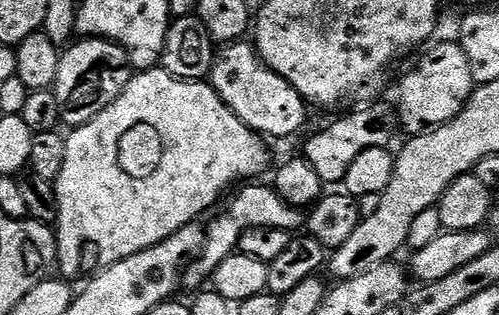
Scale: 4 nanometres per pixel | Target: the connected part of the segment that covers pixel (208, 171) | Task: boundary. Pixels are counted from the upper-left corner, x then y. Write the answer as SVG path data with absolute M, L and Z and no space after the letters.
M152 69L132 74L129 85L102 111L96 119L89 121L83 127L74 128L66 136L67 148L65 149L65 165L61 165L61 173L53 184L55 196L57 197L57 209L59 217L57 220L57 271L64 280L76 281L82 275L94 277L106 267L112 267L117 261L125 257L133 257L177 233L177 229L185 229L185 225L196 222L227 190L231 183L238 179L243 181L255 181L259 174L267 167L267 147L260 136L242 123L237 116L231 112L221 101L221 97L211 88L207 81L188 81L175 79L168 71Z

